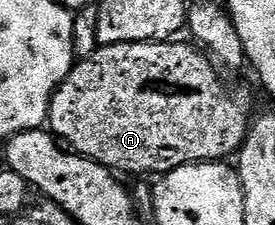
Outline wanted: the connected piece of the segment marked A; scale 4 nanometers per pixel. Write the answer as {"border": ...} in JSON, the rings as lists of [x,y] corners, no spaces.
{"border":[[[183,39],[100,45],[91,57],[76,60],[71,74],[51,96],[51,110],[47,112],[50,132],[68,150],[120,174],[162,175],[182,165],[234,158],[253,120],[251,101],[243,93],[227,90],[219,78],[220,70],[202,48],[179,40]]]}

